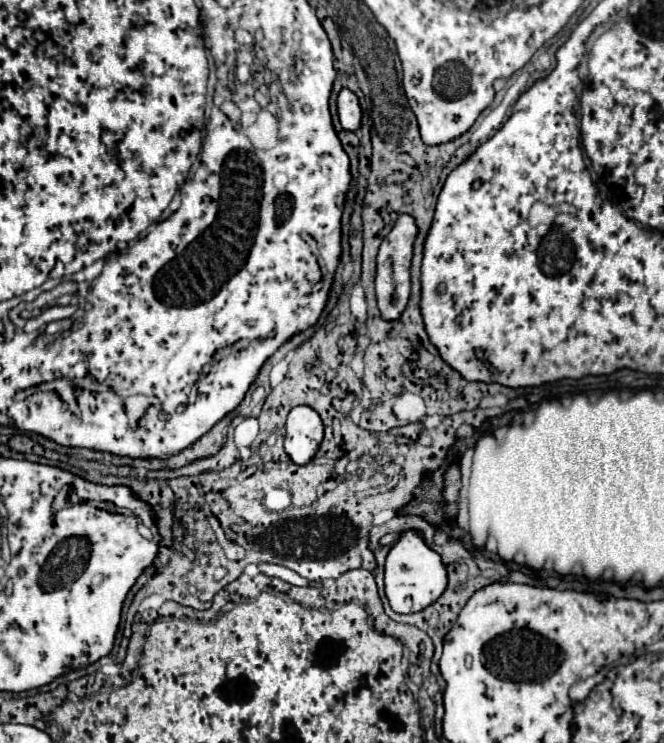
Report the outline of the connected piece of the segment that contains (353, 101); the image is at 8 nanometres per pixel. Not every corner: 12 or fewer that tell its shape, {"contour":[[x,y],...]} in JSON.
{"contour":[[350,89],[338,93],[340,125],[346,131],[360,127],[358,97]]}

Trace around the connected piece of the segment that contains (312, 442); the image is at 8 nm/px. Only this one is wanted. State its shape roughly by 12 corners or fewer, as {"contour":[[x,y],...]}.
{"contour":[[288,413],[284,449],[298,465],[314,457],[324,435],[318,413]]}

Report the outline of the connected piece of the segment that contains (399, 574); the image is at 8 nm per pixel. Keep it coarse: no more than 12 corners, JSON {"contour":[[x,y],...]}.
{"contour":[[402,531],[384,563],[396,613],[422,611],[448,583],[440,555]]}

